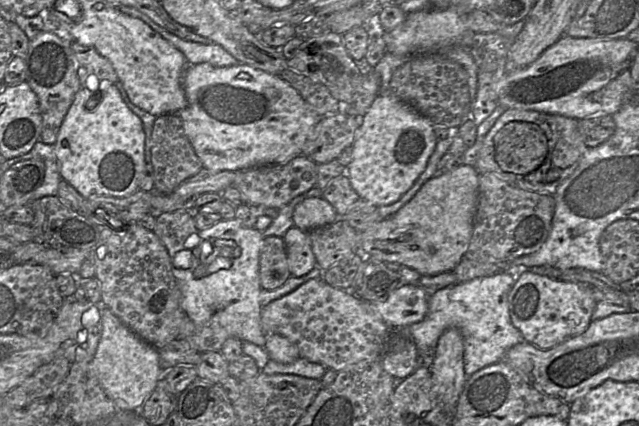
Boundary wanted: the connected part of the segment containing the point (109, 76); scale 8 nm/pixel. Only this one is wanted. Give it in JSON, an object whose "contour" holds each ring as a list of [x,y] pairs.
{"contour":[[[71,42],[71,49],[78,61],[78,76],[81,88],[85,88],[87,78],[95,76],[98,84],[102,80],[113,84],[119,82],[118,75],[112,63],[103,57],[94,47]]]}

